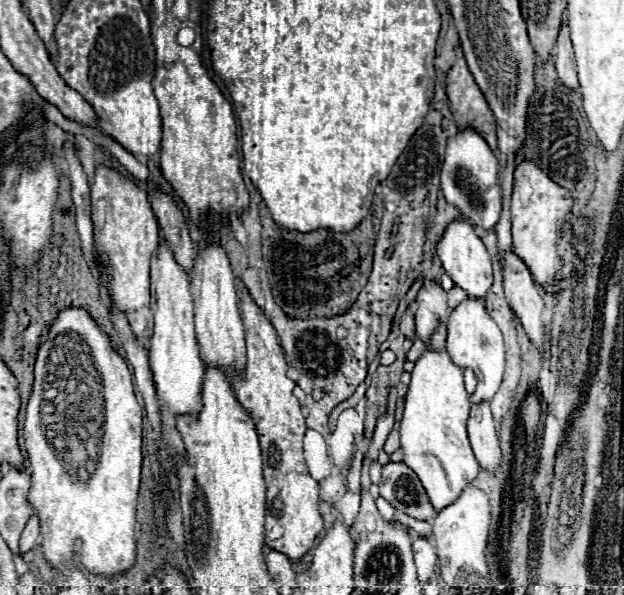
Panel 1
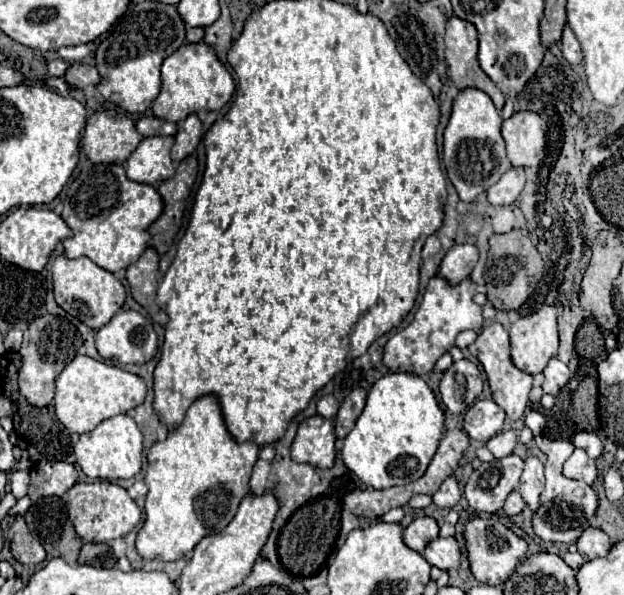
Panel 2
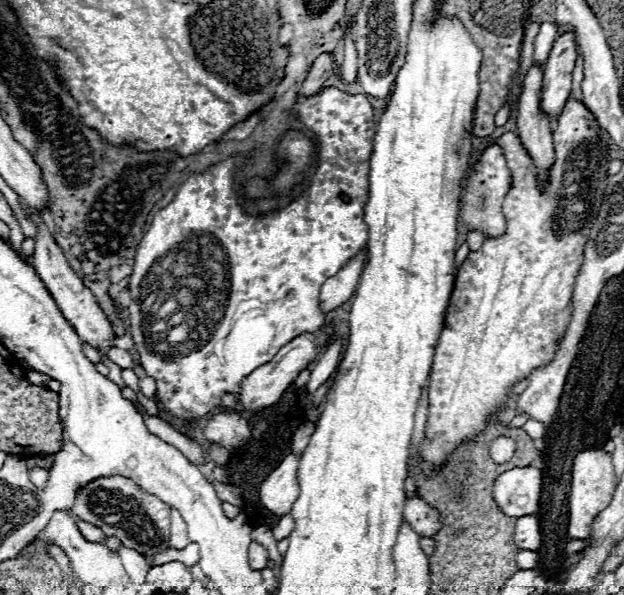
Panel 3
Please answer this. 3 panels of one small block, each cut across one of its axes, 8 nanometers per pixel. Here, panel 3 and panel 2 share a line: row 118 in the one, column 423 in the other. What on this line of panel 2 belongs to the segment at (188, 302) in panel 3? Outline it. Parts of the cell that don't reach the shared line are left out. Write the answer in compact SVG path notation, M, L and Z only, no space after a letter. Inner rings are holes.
M442 276L430 278L430 284L424 292L422 304L404 330L396 332L384 346L382 362L390 372L410 372L410 374L428 374L432 372L436 360L454 346L456 336L462 330L480 332L486 324L482 316L482 306L478 306L472 298L476 294L476 284L470 278L464 278L460 284L450 284Z

